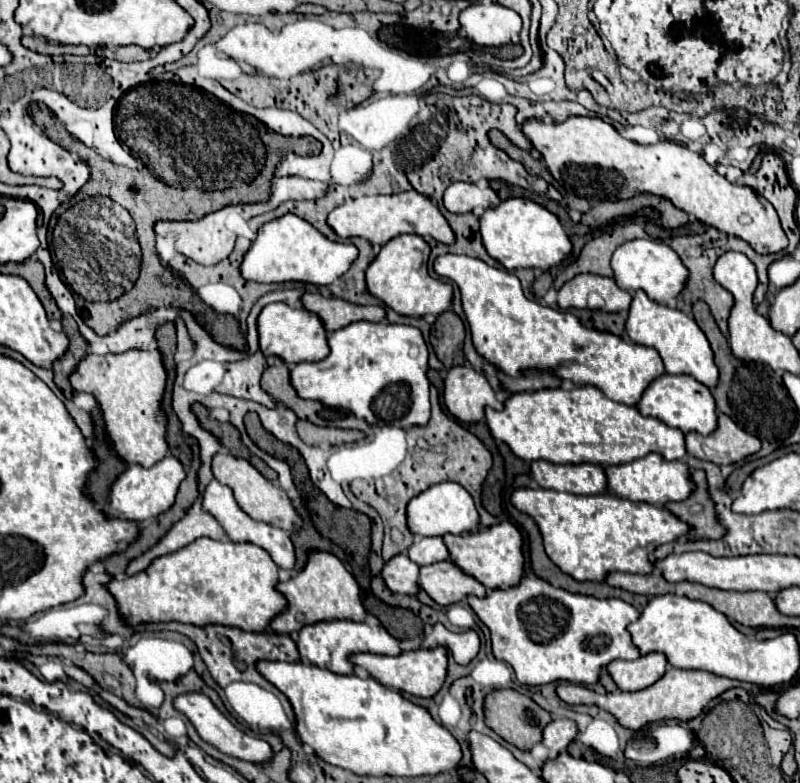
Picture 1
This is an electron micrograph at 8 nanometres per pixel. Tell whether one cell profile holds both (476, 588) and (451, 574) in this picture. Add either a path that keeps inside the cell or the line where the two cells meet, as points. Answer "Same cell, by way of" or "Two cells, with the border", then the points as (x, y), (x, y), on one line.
Same cell, by way of (465, 584)

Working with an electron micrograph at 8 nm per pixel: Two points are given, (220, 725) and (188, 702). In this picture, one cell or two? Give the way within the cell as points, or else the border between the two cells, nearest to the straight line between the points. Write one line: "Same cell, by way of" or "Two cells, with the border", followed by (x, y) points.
Same cell, by way of (197, 708), (186, 706)

